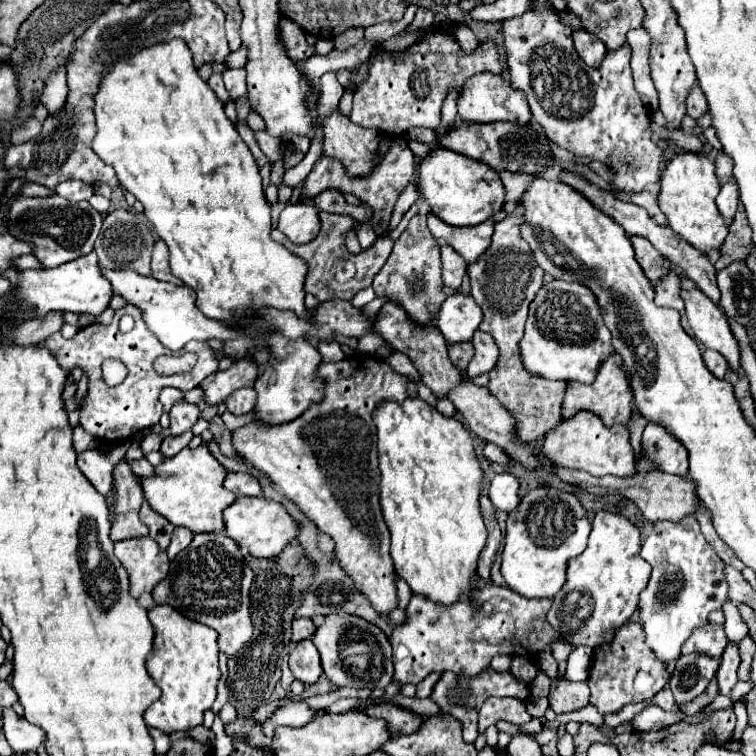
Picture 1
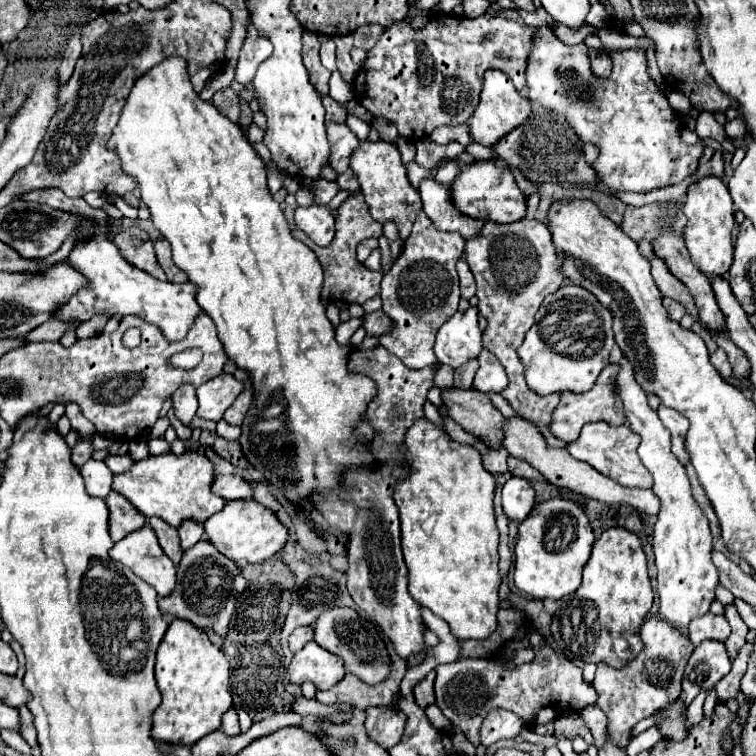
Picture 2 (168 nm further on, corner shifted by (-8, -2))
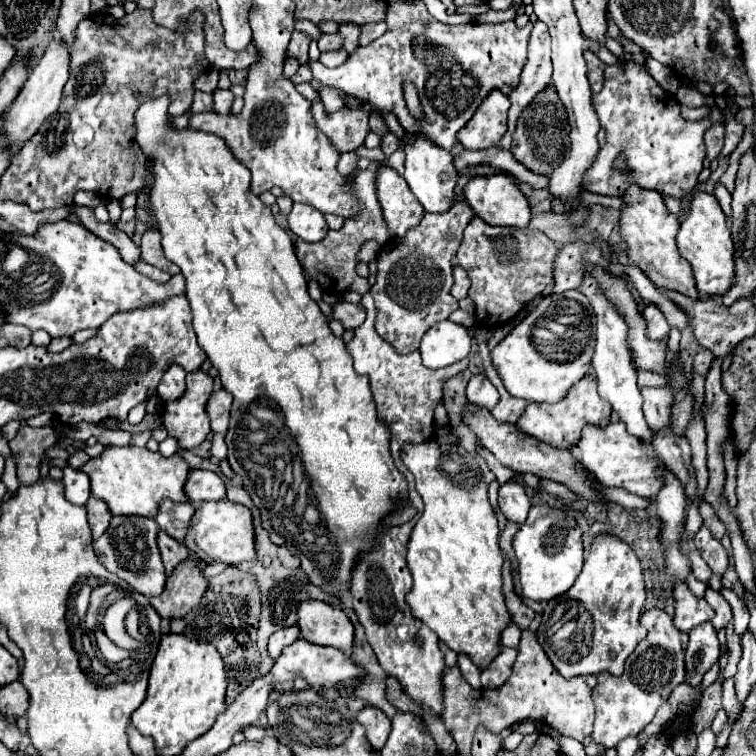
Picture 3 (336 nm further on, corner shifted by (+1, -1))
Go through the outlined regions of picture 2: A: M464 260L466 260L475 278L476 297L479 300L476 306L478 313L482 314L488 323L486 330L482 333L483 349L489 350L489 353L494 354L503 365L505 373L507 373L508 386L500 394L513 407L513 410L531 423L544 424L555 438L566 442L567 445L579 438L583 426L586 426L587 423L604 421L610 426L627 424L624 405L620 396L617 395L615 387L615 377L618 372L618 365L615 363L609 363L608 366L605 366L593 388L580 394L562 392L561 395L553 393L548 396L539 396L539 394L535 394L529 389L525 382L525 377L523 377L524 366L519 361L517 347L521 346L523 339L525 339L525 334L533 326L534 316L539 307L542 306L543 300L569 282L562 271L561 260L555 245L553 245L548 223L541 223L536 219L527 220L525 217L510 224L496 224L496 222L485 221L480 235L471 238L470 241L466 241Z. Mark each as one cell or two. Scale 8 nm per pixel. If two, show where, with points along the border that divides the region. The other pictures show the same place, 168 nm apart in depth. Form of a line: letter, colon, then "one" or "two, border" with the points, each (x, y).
A: two, border (560, 395), (558, 403), (550, 415), (548, 427)

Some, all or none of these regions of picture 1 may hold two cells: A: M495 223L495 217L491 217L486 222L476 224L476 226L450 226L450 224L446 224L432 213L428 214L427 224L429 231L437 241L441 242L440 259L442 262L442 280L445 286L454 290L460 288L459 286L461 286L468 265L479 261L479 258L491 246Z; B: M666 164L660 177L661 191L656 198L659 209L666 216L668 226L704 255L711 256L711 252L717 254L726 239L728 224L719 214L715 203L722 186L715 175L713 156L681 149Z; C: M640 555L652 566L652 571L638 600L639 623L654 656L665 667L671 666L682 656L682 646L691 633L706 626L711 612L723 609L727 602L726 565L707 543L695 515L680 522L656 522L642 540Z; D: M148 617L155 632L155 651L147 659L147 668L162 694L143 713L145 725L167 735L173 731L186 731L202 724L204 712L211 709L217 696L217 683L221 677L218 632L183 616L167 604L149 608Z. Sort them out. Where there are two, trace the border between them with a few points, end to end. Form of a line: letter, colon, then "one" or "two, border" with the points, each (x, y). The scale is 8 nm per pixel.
A: two, border (441, 242), (448, 243), (468, 264)
B: one
C: one
D: one

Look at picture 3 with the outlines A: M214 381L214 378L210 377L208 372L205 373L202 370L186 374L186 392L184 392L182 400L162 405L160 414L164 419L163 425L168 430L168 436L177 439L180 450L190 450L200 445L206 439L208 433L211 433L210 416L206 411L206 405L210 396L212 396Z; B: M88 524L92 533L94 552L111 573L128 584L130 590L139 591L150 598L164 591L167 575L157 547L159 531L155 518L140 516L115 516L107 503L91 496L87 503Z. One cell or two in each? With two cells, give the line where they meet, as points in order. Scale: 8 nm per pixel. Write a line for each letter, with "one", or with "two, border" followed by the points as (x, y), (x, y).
A: one
B: two, border (114, 515), (105, 531), (94, 540)

